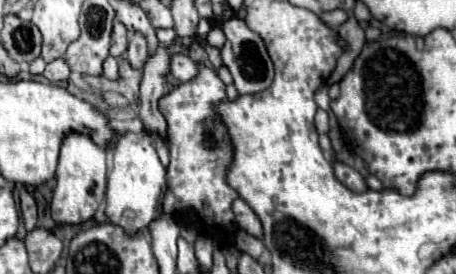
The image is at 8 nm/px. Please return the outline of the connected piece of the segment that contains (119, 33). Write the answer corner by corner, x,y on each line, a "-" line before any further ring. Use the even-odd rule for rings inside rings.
115,22
111,34
111,56
119,58
125,50
127,50
127,30
121,22

